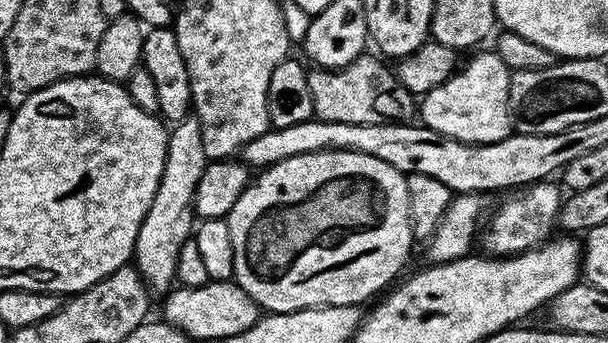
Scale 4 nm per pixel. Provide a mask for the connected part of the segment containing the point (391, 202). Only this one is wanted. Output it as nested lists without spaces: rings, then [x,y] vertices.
[[[327,148],[324,152],[298,154],[294,158],[286,158],[277,164],[270,164],[257,176],[260,177],[257,180],[255,177],[249,183],[248,189],[240,195],[238,202],[234,202],[226,219],[230,230],[230,242],[234,246],[235,283],[239,284],[242,290],[246,290],[246,294],[250,294],[250,298],[255,300],[261,309],[274,313],[297,312],[303,308],[346,306],[347,304],[360,306],[363,305],[363,300],[371,301],[377,294],[383,293],[401,275],[399,272],[403,270],[404,263],[407,262],[408,255],[412,252],[414,233],[408,214],[408,181],[405,173],[390,166],[390,162],[382,162],[382,158],[374,158],[370,154],[347,152],[341,148]]]

